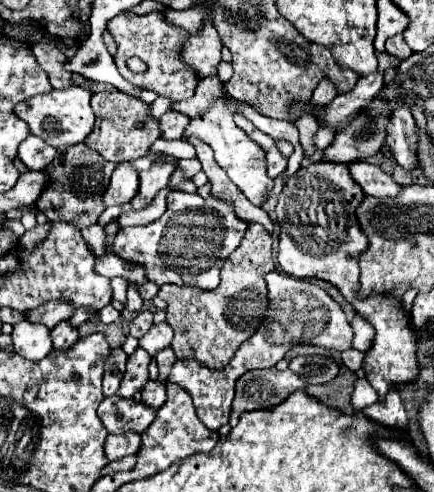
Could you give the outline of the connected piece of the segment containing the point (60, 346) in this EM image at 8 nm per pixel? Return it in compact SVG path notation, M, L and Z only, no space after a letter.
M61 322L57 324L57 328L51 330L51 340L53 340L53 348L55 350L69 350L75 342L77 342L77 328L69 326L69 322Z

